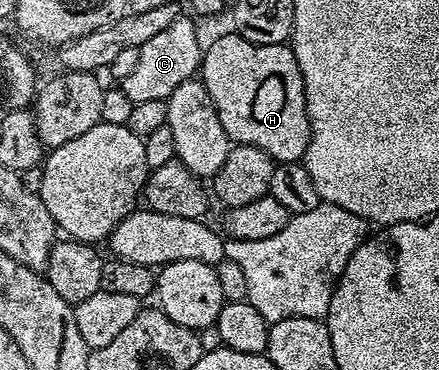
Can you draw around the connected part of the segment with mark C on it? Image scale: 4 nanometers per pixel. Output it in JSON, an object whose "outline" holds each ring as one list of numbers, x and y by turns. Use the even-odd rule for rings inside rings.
{"outline":[[181,16,169,24,157,36,145,40,145,44,139,47,137,64,133,67,133,72,129,76,121,79,121,88,125,96,133,103,141,100,161,100,167,101,167,97,173,92,173,88,185,84,185,80,196,77,201,70,201,59,204,47,199,46,199,30,187,19]]}

